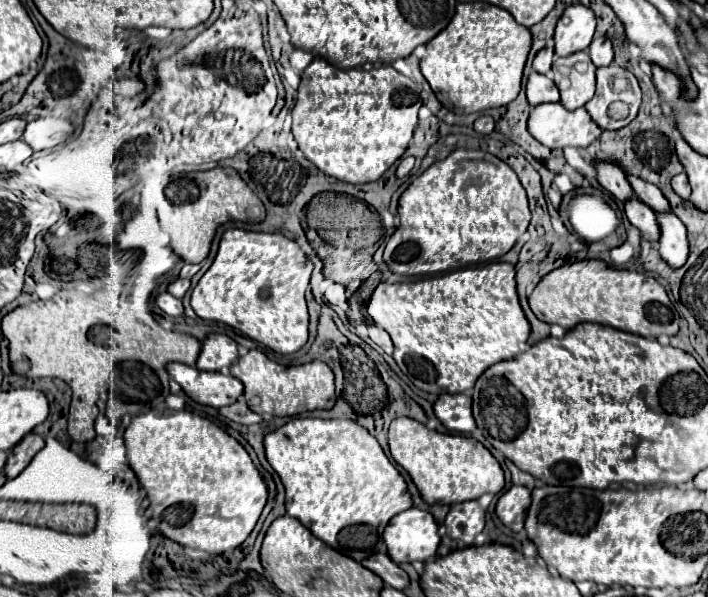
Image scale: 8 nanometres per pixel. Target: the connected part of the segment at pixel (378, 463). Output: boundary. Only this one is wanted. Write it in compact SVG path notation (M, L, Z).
M308 417L292 419L264 437L264 449L268 463L284 483L286 513L298 519L314 537L324 541L328 547L352 557L354 561L362 561L362 557L368 557L374 551L384 551L384 525L388 525L388 521L396 513L412 507L404 477L382 453L376 437L372 437L362 425L356 425L354 421Z

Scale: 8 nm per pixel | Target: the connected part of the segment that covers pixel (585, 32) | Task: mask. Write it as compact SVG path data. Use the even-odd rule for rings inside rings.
M580 3L568 5L564 15L570 17L570 23L564 25L562 21L558 21L556 31L554 31L556 55L560 55L560 57L586 49L592 41L594 29L596 29L594 11L586 5L580 5Z

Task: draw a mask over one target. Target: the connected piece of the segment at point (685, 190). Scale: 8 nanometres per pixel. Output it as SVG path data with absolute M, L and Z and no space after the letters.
M680 173L680 175L672 177L672 189L674 189L682 199L688 199L688 197L690 197L690 185L688 185L686 173Z

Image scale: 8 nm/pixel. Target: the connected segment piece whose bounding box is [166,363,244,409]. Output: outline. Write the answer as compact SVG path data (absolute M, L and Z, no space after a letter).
M168 363L166 369L174 381L180 383L184 393L200 405L210 405L216 409L232 405L244 391L242 383L236 377L218 371L208 373L184 363Z

